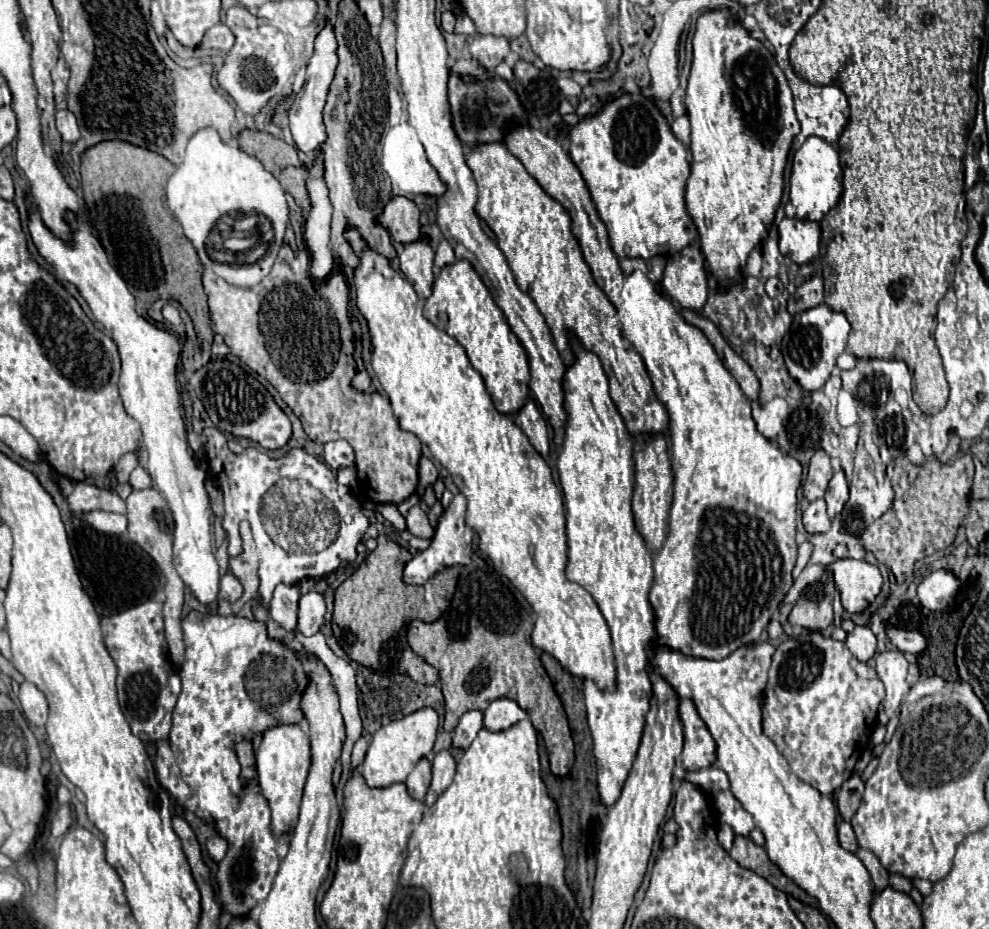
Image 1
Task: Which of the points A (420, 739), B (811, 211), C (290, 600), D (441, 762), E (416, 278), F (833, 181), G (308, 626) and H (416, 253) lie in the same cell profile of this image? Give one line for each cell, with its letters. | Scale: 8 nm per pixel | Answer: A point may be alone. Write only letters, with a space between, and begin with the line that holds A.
A
B F
C
D
E H
G

